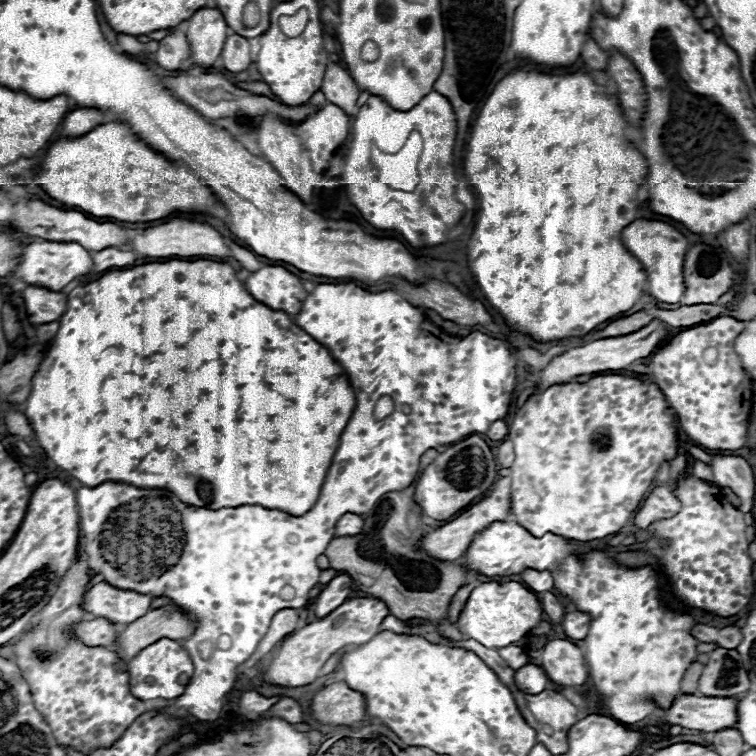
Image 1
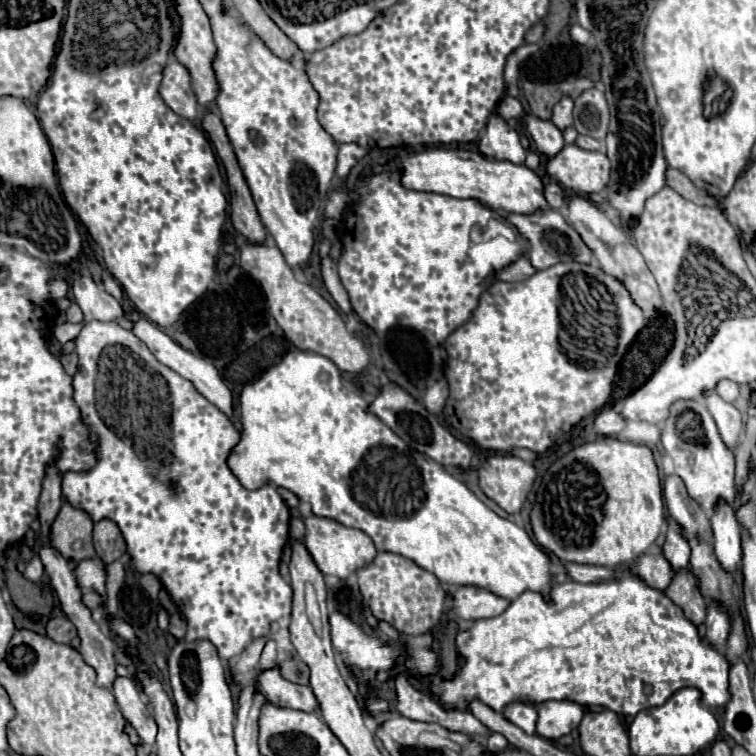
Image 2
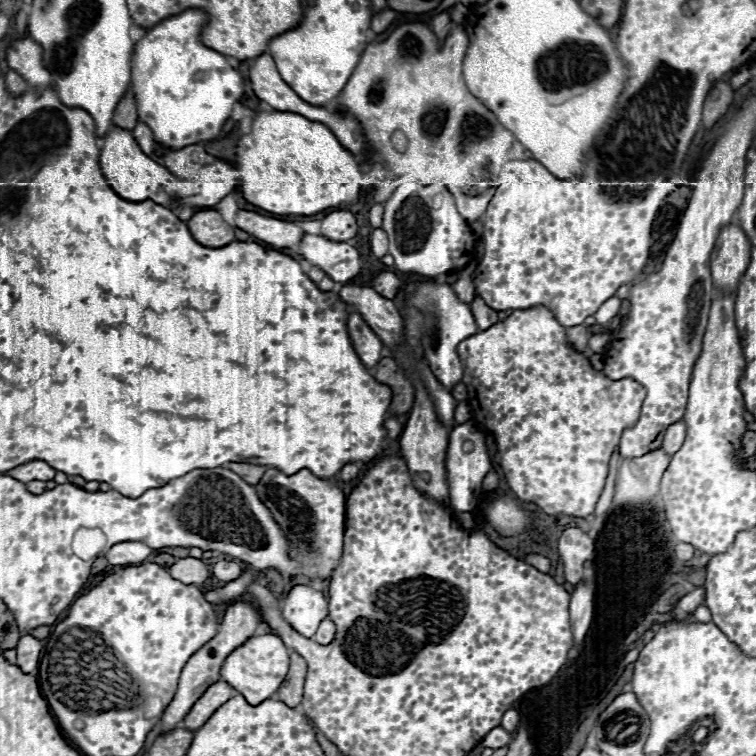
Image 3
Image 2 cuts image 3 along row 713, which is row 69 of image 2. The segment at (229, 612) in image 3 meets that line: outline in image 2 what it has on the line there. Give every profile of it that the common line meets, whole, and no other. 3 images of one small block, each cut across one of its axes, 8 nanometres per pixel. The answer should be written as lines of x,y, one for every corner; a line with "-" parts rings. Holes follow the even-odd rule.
174,56
164,68
164,78
160,84
160,96
170,110
186,120
194,120
198,116
198,102
192,90
192,78
184,64
180,64

